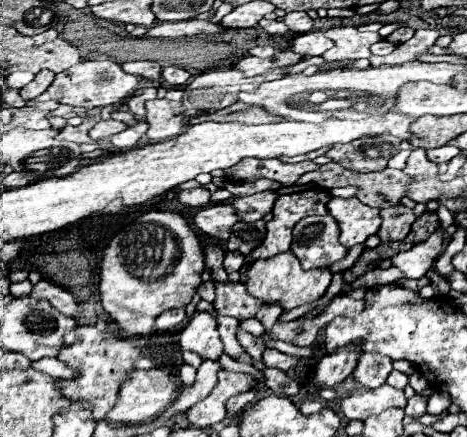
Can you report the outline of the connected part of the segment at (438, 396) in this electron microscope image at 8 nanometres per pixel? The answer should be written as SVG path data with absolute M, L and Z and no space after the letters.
M435 392L431 398L429 398L429 406L427 406L427 412L431 416L439 416L443 412L447 412L447 408L451 406L451 396L447 392Z

